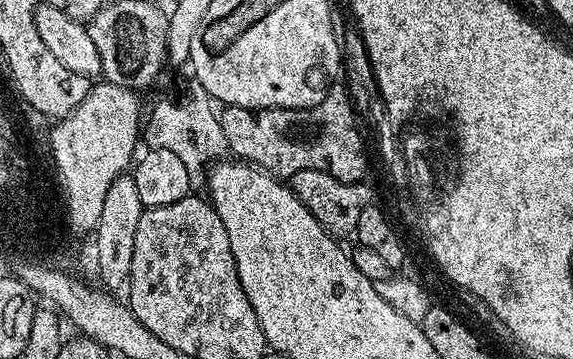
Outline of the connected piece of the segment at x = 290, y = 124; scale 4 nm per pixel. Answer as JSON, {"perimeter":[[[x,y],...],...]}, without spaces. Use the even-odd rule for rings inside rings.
{"perimeter":[[[340,89],[333,90],[326,102],[310,114],[227,106],[220,117],[227,151],[235,159],[259,166],[279,180],[288,180],[296,172],[305,170],[328,172],[341,182],[360,182],[367,177],[366,146],[358,131],[360,118],[350,95],[345,95]]]}

